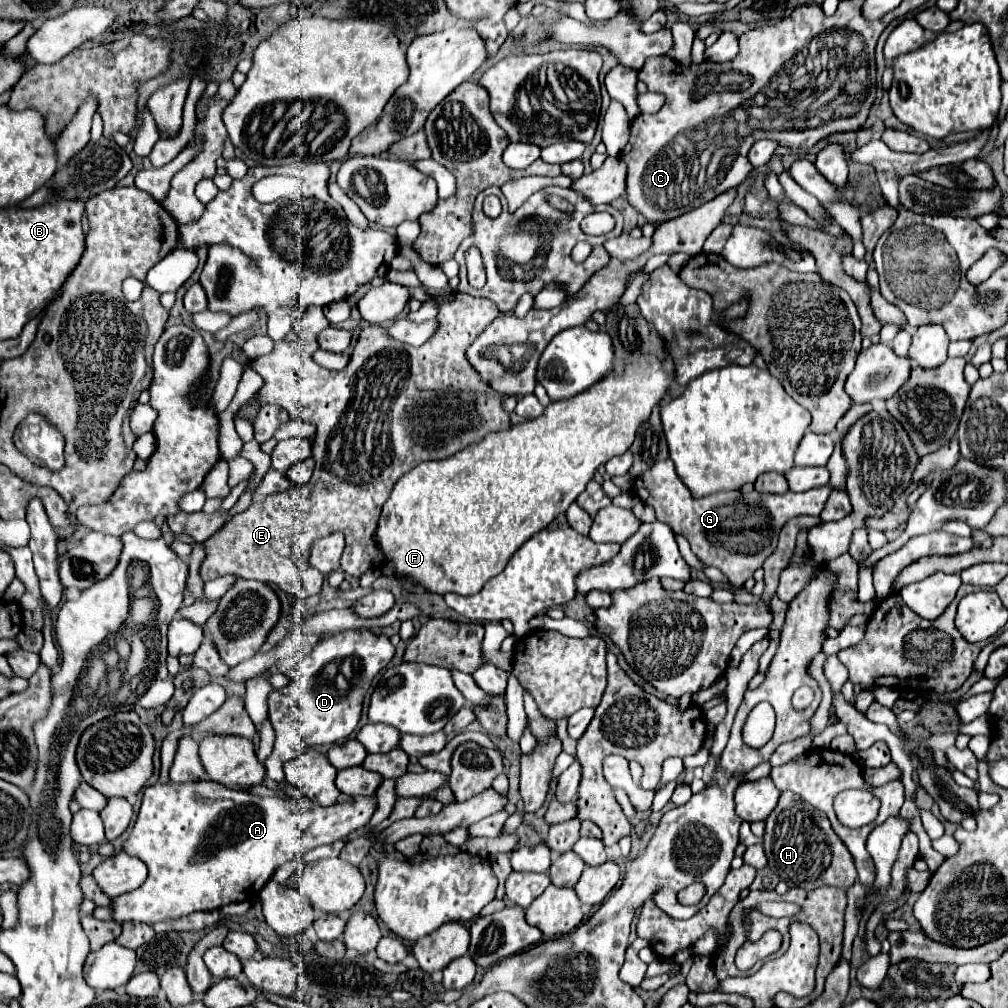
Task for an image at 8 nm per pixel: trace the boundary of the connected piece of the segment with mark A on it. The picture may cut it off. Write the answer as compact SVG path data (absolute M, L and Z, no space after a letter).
M196 781L196 783L156 783L144 789L142 807L124 851L138 857L148 867L148 879L132 893L124 893L112 901L114 921L142 921L158 923L164 919L178 919L194 911L212 911L236 901L252 901L258 891L270 881L272 873L286 861L300 859L314 847L340 841L352 831L370 823L378 803L376 797L358 795L352 801L334 803L332 807L320 807L308 799L298 801L294 797L260 797L248 791L234 791L220 783Z

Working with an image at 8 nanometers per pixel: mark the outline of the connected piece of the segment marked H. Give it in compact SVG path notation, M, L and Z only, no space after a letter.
M784 791L780 803L766 819L764 851L768 857L768 867L778 879L788 885L798 885L802 889L816 889L820 885L834 885L848 889L856 881L856 869L850 851L832 831L830 821L818 809L812 809L798 795Z

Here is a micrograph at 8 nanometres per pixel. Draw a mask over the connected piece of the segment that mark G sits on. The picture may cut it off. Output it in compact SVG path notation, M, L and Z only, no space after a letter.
M670 459L654 463L644 475L634 481L634 493L648 505L654 507L658 521L672 527L676 535L684 535L690 541L692 553L706 565L718 567L732 587L744 587L746 579L762 567L764 559L774 553L780 529L798 515L820 515L830 487L810 489L806 493L786 491L782 495L768 493L738 493L722 491L702 499L694 499L682 479L676 475Z

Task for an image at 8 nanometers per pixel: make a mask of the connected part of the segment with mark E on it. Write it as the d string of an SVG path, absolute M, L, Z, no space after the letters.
M456 293L452 303L444 303L444 327L422 347L400 343L392 339L384 327L370 325L360 331L354 353L350 355L350 363L342 371L330 371L312 361L312 353L318 349L318 331L324 329L324 313L320 307L308 307L302 319L294 325L298 335L296 341L278 341L272 353L254 359L252 369L264 379L264 385L256 393L256 399L244 403L238 413L254 423L262 405L278 405L286 409L292 419L316 425L316 437L312 443L312 457L316 461L314 475L306 487L292 485L284 493L264 497L262 505L250 505L246 511L234 515L208 541L204 541L202 547L206 557L198 571L202 581L212 581L224 575L252 577L264 583L274 583L282 591L306 599L320 593L324 581L324 575L320 575L316 569L310 569L308 565L310 545L332 531L346 535L342 571L360 577L366 571L382 569L384 559L372 541L372 533L394 483L418 463L452 457L464 447L482 441L486 435L506 431L510 427L510 415L502 407L504 395L496 395L496 391L492 391L492 387L488 387L488 383L484 383L484 379L472 371L472 365L464 355L480 331L484 331L484 327L488 327L488 323L492 323L498 313L500 311L496 303L490 299L476 299L464 293Z

